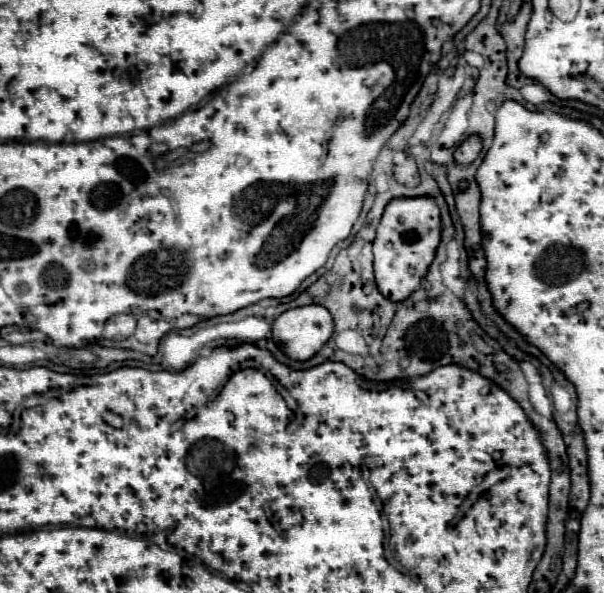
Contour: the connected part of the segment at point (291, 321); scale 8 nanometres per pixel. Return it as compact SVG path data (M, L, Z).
M305 305L281 313L273 323L275 345L295 361L311 359L331 337L333 317L321 305Z

